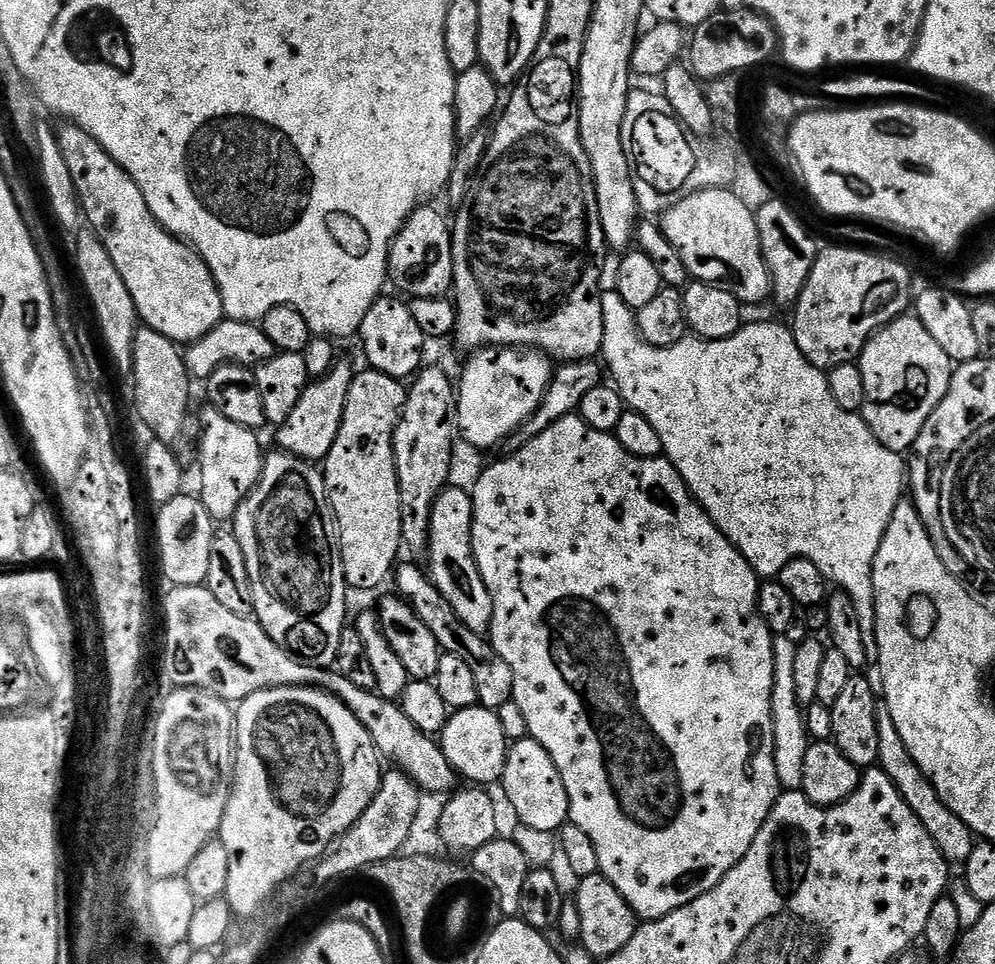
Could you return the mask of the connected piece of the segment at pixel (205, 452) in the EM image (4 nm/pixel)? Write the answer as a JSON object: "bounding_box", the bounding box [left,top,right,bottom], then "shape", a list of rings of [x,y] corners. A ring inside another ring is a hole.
{"bounding_box":[198,407,265,521],"shape":[[[205,407],[200,416],[200,489],[198,495],[212,516],[213,521],[231,521],[242,501],[260,481],[264,469],[265,449],[260,449],[260,440],[253,429],[238,426],[230,418],[218,414],[214,407]]]}

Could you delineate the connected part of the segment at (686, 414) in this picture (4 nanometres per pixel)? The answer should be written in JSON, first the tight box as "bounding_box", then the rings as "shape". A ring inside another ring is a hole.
{"bounding_box":[600,290,906,666],"shape":[[[615,290],[605,291],[601,295],[600,301],[602,302],[602,330],[604,331],[600,350],[603,363],[610,373],[611,383],[622,394],[625,405],[631,411],[642,414],[642,418],[646,418],[646,422],[650,422],[650,426],[654,426],[658,438],[662,438],[664,456],[678,470],[678,474],[684,479],[684,485],[692,491],[692,495],[696,497],[696,501],[712,519],[714,526],[718,526],[718,530],[722,530],[725,538],[742,554],[742,558],[746,558],[746,562],[750,562],[757,577],[779,577],[782,566],[786,566],[786,562],[798,558],[806,558],[810,562],[814,562],[814,566],[818,566],[818,570],[822,570],[822,574],[828,579],[829,585],[847,592],[848,597],[854,602],[862,622],[862,646],[866,646],[868,651],[868,663],[872,666],[879,665],[878,638],[876,637],[876,595],[874,594],[872,571],[874,570],[874,558],[882,546],[882,538],[888,533],[890,518],[906,492],[905,457],[901,453],[882,446],[882,442],[878,442],[878,438],[872,433],[868,423],[864,421],[863,415],[842,410],[842,406],[838,406],[838,402],[834,402],[834,394],[830,394],[827,375],[821,369],[813,366],[806,358],[806,354],[802,354],[802,350],[798,350],[798,342],[787,323],[771,324],[768,320],[760,320],[757,324],[748,322],[725,340],[686,338],[674,346],[659,348],[650,346],[650,342],[646,342],[640,337],[634,309],[626,306],[626,302],[622,302],[622,298]]]}

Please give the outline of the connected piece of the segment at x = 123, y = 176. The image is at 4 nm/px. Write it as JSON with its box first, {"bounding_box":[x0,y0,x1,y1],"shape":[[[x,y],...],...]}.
{"bounding_box":[55,122,225,345],"shape":[[[71,122],[61,124],[64,125],[55,129],[58,150],[62,150],[70,178],[74,178],[83,219],[108,247],[118,274],[122,274],[122,282],[126,282],[126,290],[130,290],[130,298],[134,298],[137,317],[176,345],[195,344],[225,319],[220,291],[206,262],[195,248],[156,221],[130,174],[86,130]]]}

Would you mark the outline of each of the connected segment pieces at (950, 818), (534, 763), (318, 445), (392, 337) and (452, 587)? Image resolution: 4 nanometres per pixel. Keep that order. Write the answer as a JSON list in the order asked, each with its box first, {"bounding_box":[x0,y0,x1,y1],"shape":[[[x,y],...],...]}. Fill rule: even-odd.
[{"bounding_box":[876,706,977,865],"shape":[[[887,706],[877,707],[876,717],[878,718],[878,767],[884,771],[886,778],[890,778],[890,782],[894,782],[906,806],[914,810],[914,818],[918,818],[918,822],[926,826],[926,834],[934,838],[934,846],[938,846],[938,850],[949,865],[967,864],[970,854],[977,846],[977,837],[968,829],[966,822],[962,822],[962,818],[958,818],[958,814],[954,814],[954,810],[950,810],[950,806],[946,806],[942,798],[938,798],[934,786],[922,774],[918,762],[914,762],[910,750],[906,750],[906,742],[902,742],[902,734],[898,734],[898,726],[894,726],[894,718],[890,718],[890,710]]]},{"bounding_box":[502,739,569,834],"shape":[[[534,739],[518,740],[509,747],[502,789],[510,807],[516,811],[519,823],[530,830],[546,830],[556,834],[569,823],[566,782],[554,766],[554,758]]]},{"bounding_box":[275,362,354,461],"shape":[[[337,362],[326,375],[313,379],[302,394],[302,398],[298,398],[298,406],[294,406],[290,418],[286,418],[286,422],[282,422],[275,429],[276,440],[280,443],[277,445],[285,452],[301,456],[303,460],[324,461],[338,438],[353,375],[354,368],[343,362]]]},{"bounding_box":[358,298,426,382],"shape":[[[387,298],[376,300],[362,322],[358,340],[364,343],[364,356],[368,359],[367,367],[371,371],[381,372],[404,382],[415,377],[425,363],[426,338],[418,322],[414,322],[414,314],[410,314],[407,303],[403,299],[400,300],[387,300]]]},{"bounding_box":[426,486,492,636],"shape":[[[449,486],[440,493],[434,502],[432,521],[428,531],[428,551],[426,553],[427,571],[434,586],[450,602],[452,613],[474,634],[484,636],[492,626],[492,599],[486,582],[478,570],[478,562],[472,549],[472,497],[455,486]]]}]

